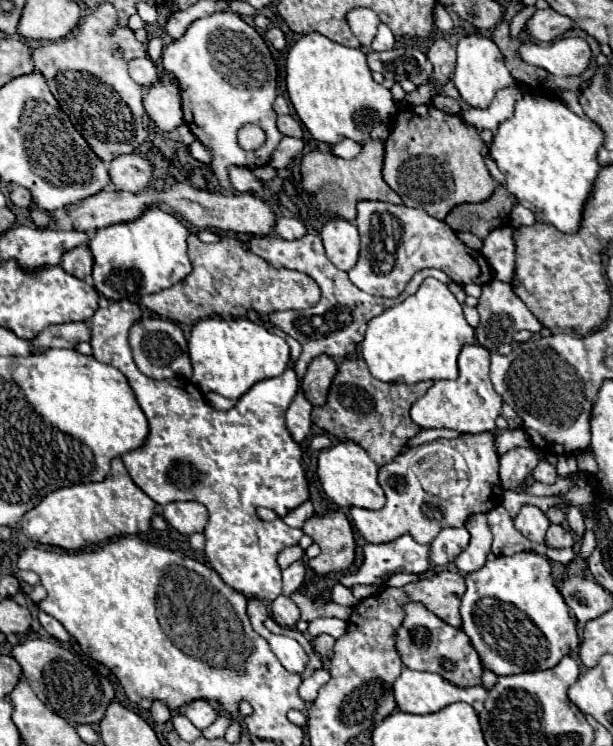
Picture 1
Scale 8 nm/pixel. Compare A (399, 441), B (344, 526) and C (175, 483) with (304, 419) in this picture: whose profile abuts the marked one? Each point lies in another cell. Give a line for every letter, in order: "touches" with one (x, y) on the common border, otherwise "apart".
A: touches (311, 418)
B: apart
C: touches (287, 425)

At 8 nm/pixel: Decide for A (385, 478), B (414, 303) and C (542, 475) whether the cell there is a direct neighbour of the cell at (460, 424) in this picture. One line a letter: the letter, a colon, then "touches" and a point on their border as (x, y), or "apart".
A: touches (478, 432)
B: touches (456, 364)
C: apart

